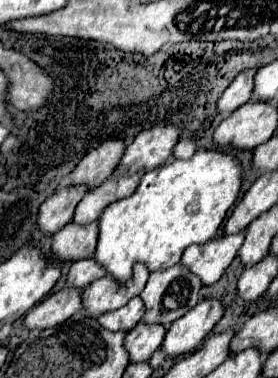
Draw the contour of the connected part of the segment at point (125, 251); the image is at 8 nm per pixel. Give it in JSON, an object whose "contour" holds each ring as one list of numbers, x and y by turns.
{"contour":[[200,149,190,159,174,159,152,171,146,171,134,195,108,205,102,213,96,261,104,265,106,271,118,281,126,281,132,275,136,261,142,261,148,271,162,271,180,263,180,257,188,245,202,245,216,237,220,225,226,219,226,213,240,195,242,179,244,173,240,161,220,149]]}

